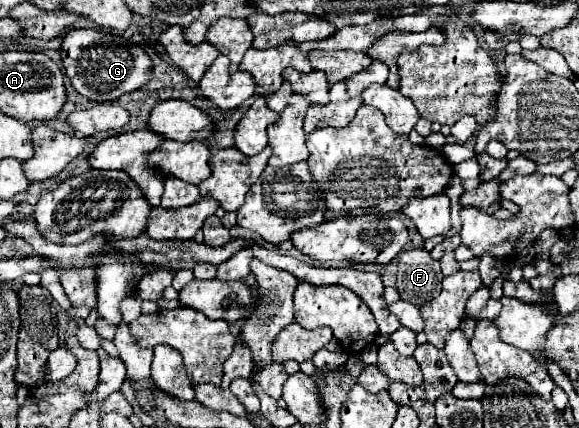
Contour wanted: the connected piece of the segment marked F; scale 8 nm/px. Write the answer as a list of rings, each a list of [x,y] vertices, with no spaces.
[[[407,249],[399,255],[397,291],[403,301],[421,303],[437,297],[441,291],[441,267],[427,249]]]

